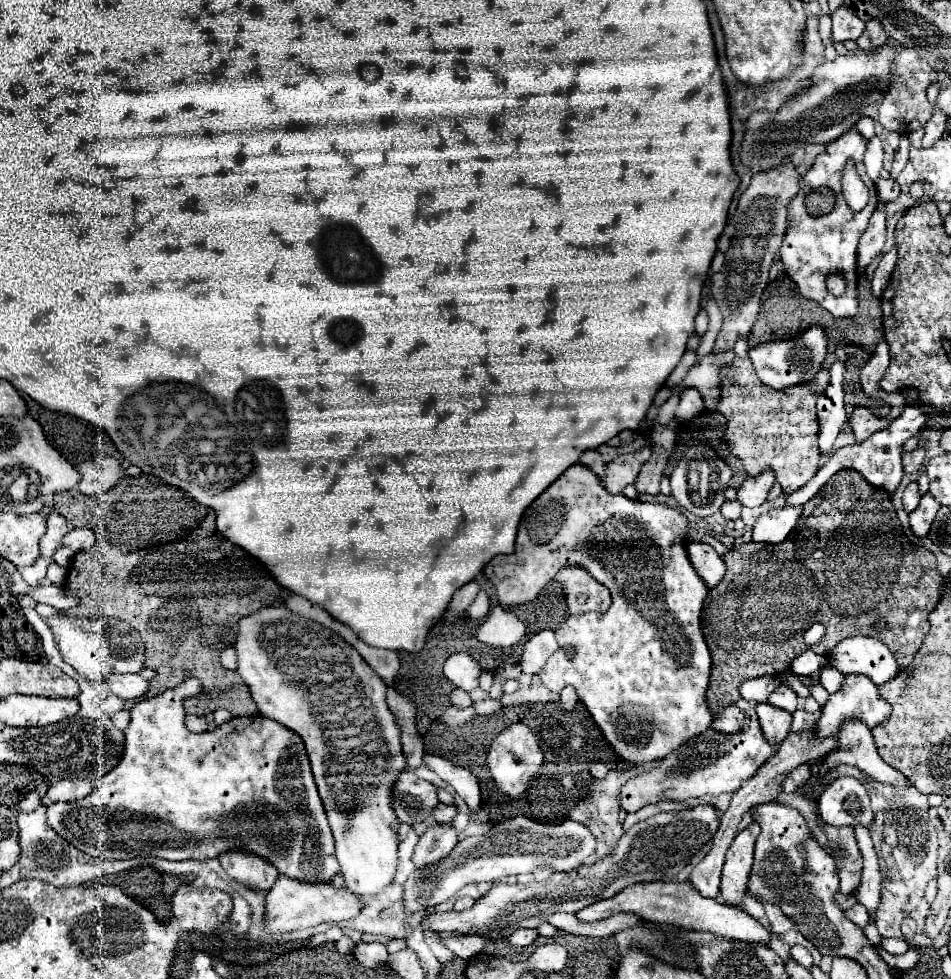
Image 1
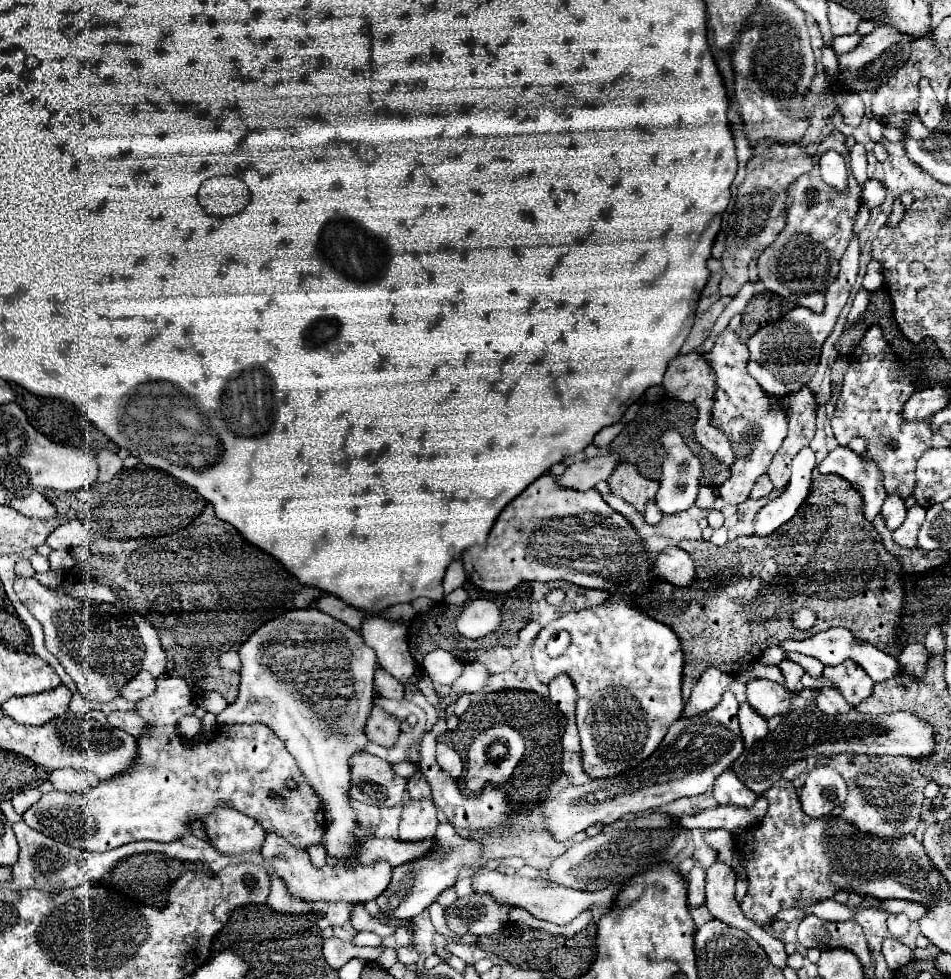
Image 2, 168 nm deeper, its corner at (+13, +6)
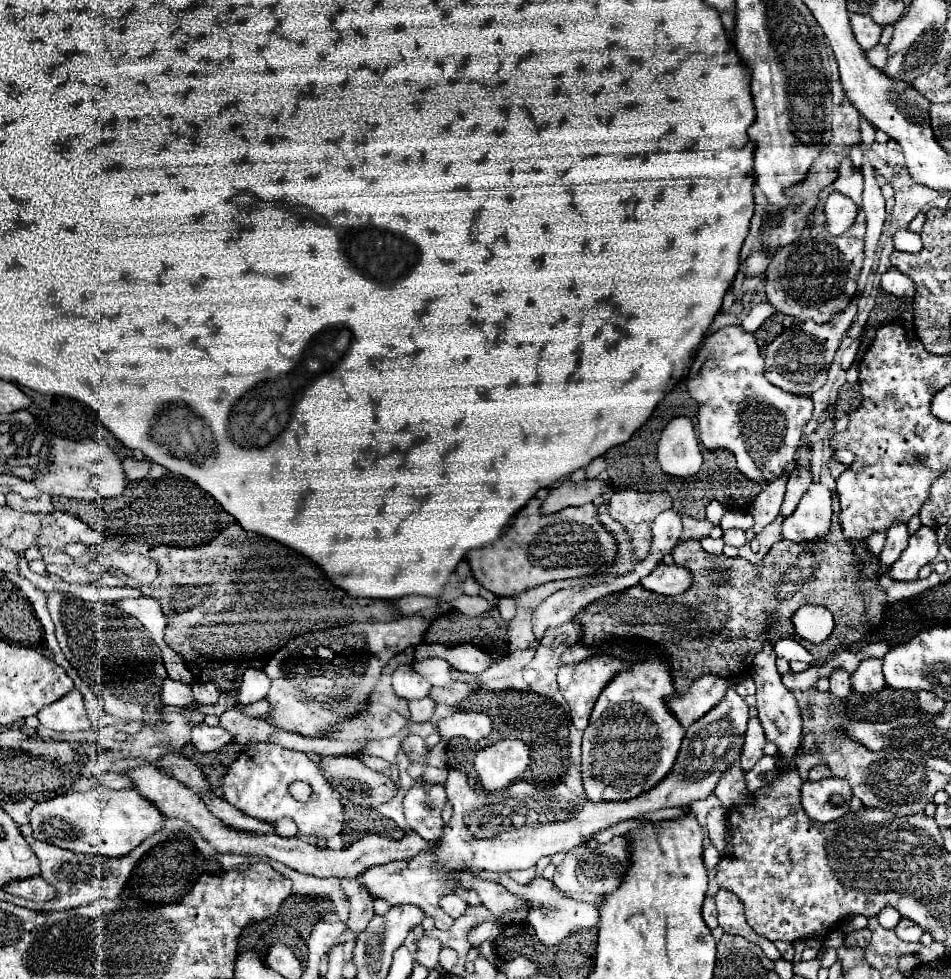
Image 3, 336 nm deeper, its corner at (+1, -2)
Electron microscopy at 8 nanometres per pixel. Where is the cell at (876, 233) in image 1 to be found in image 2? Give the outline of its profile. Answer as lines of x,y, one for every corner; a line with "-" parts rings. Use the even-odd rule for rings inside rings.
857,235
851,239
851,245
847,247
839,265
841,265
841,271
839,271
835,283
827,289
827,303
825,303
823,313
811,313
805,307
795,307
787,315
783,315
777,323
761,327
747,341
747,347
751,353
747,371
757,379
757,383
763,387
763,391
767,391
769,395
773,395
773,397
791,395
791,393
799,391
801,387
805,387
809,383
809,379
815,375
823,341
833,331
833,327
841,315
841,309
845,307
845,303
851,295
851,289
857,281
857,271
859,271
859,237

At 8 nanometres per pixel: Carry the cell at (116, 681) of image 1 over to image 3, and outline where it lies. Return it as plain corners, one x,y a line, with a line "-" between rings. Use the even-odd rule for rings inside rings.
173,679
163,681
163,687
161,687
161,703
163,705
181,707
181,705
187,705
189,701
193,701
193,693
191,693
189,685
173,681

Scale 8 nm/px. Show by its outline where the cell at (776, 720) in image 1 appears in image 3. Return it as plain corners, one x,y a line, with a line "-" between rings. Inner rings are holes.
757,717
749,719
749,729
745,733
745,745
743,745
743,753
741,753
741,769
743,771
749,771
761,757
763,757
763,747
767,743
767,737
765,737
765,731
759,723

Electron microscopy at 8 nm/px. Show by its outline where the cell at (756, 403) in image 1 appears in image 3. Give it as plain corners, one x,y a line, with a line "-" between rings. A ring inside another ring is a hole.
803,445
801,451
799,451
797,467
789,473
789,479
787,479
787,493
785,493
785,501
781,505
781,515
785,515
785,517
795,511
795,507
797,507
803,491
813,481
809,461
811,461
811,447
809,445

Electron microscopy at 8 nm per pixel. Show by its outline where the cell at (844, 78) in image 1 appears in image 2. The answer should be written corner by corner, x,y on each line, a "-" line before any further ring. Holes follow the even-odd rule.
877,25
863,41
857,49
845,53
839,57
839,67
841,73
845,77
845,81
851,81
851,89
853,93
859,93
861,89
877,89
879,85
887,83
889,77
895,75
895,71
907,63
909,55
911,55
911,43
915,39
911,39
911,35
901,35
901,31
895,31
895,27
883,27

